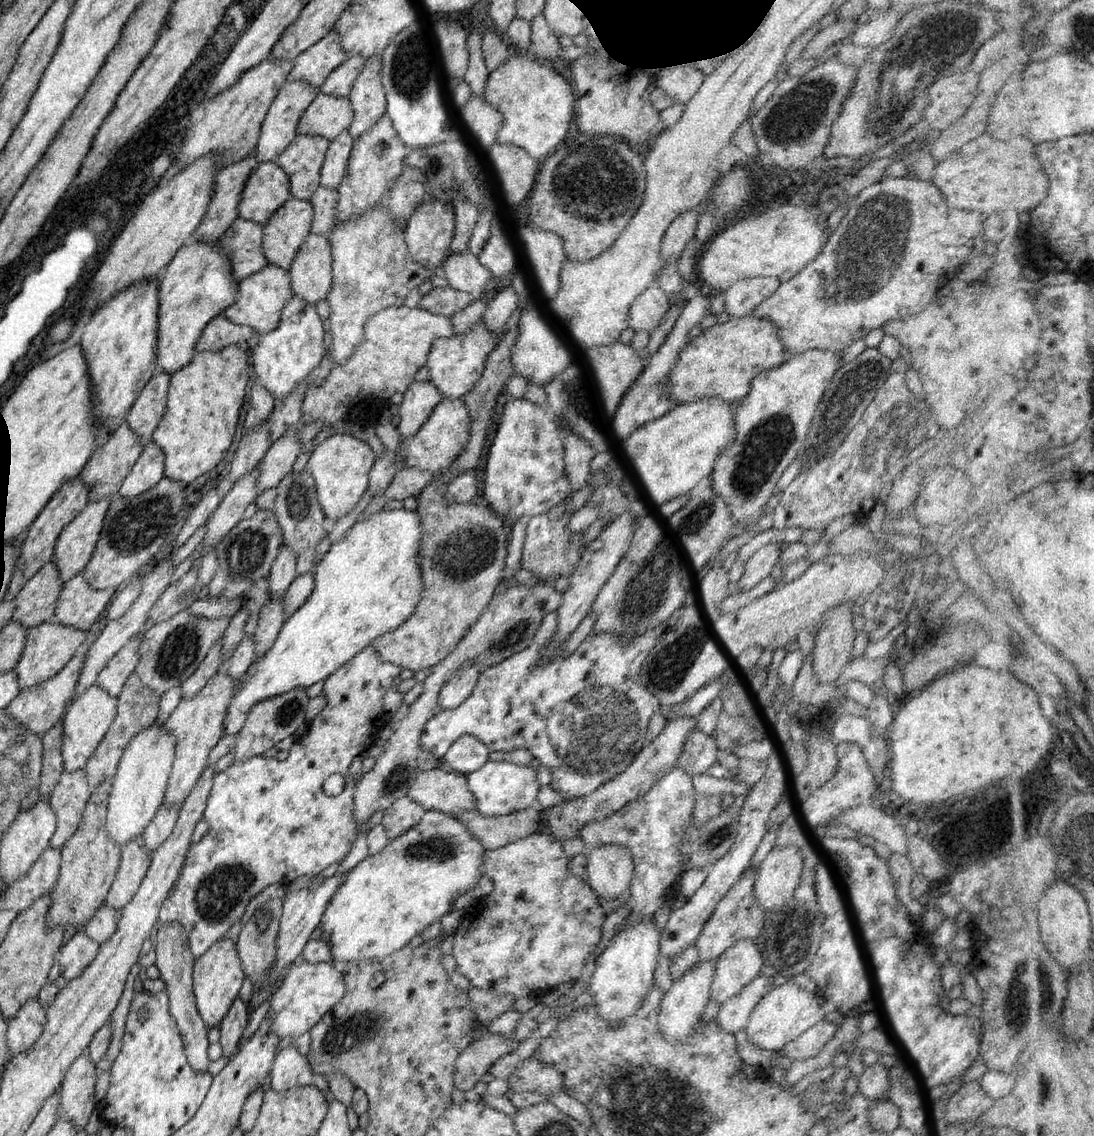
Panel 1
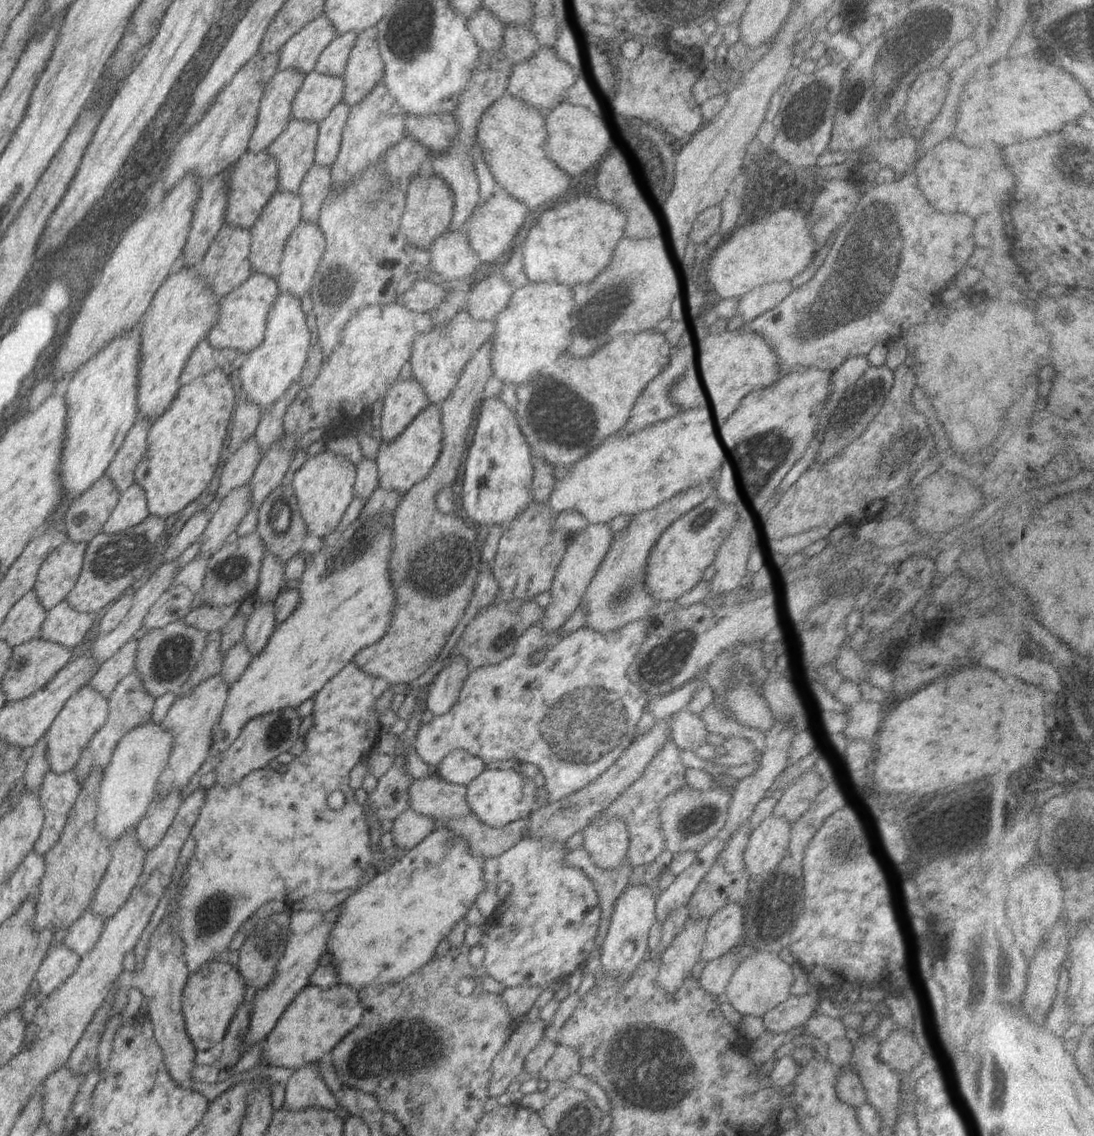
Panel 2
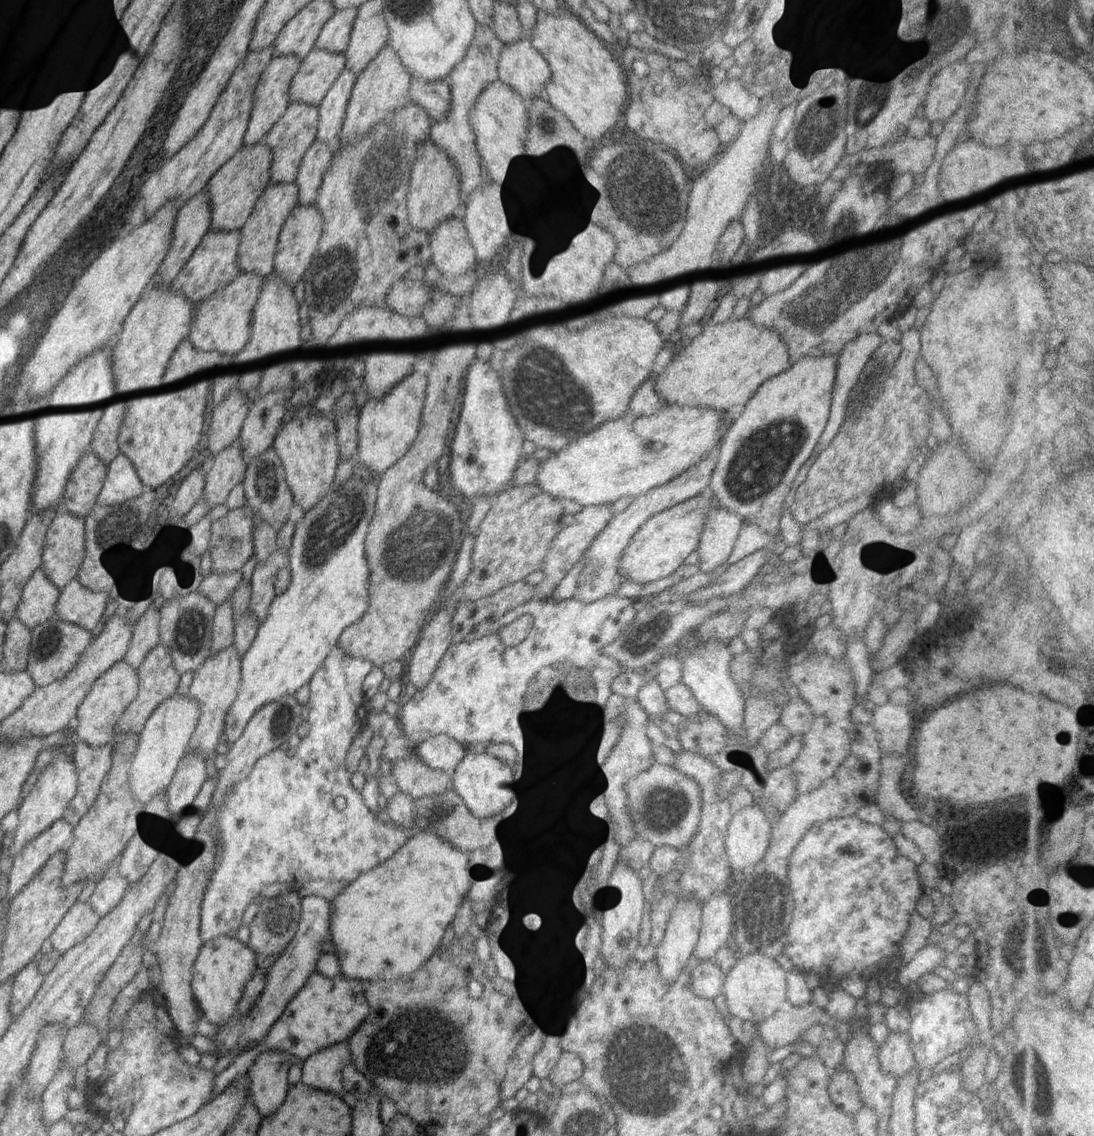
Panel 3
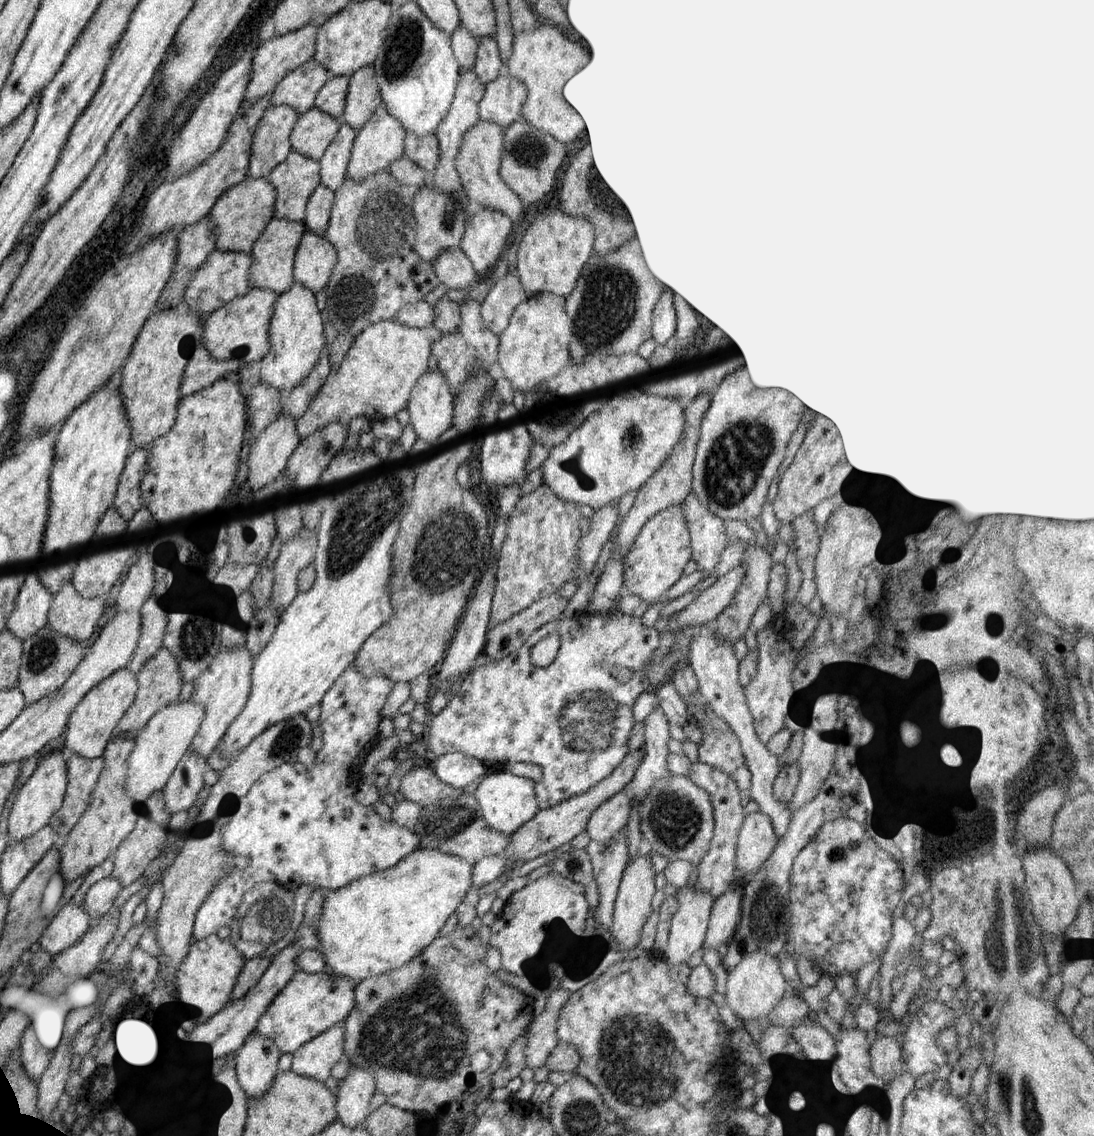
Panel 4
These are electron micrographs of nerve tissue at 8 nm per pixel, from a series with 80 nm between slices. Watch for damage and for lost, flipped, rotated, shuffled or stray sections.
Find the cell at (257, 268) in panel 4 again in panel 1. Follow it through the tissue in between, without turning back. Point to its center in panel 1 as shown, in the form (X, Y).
(291, 226)

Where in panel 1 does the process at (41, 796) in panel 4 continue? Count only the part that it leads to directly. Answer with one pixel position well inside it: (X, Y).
(25, 840)

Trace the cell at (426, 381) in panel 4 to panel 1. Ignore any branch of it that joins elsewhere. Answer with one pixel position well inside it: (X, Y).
(420, 399)

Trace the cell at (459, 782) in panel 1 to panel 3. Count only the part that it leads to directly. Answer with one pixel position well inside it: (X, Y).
(413, 777)

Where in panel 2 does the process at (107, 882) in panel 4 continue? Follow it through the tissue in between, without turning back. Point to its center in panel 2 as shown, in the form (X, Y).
(83, 937)

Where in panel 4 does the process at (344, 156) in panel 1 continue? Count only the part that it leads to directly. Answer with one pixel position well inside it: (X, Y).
(334, 167)

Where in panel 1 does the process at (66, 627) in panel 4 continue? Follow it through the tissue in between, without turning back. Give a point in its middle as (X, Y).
(78, 607)

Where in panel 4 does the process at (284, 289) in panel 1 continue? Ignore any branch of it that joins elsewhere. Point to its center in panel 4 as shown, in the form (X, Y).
(238, 330)

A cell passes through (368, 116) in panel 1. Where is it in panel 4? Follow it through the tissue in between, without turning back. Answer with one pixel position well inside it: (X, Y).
(364, 97)

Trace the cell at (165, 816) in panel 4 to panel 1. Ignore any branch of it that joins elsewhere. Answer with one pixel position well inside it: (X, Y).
(135, 858)

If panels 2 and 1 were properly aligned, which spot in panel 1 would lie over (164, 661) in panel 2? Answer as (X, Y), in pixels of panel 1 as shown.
(173, 649)

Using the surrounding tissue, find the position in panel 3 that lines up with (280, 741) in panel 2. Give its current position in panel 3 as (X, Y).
(288, 722)

